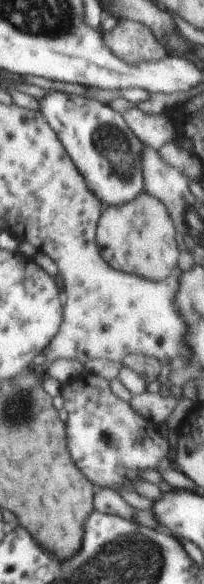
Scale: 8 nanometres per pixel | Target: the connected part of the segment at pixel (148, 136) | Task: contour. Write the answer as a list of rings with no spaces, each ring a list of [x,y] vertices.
[[[134,107],[126,110],[123,115],[136,137],[155,151],[163,144],[172,143],[178,136],[175,122],[165,113],[147,114]]]

